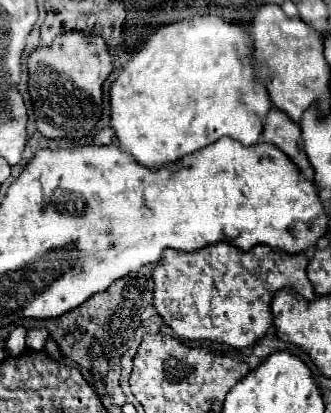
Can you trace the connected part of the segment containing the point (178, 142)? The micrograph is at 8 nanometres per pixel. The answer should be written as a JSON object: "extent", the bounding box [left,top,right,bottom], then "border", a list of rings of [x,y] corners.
{"extent":[111,17,271,169],"border":[[[193,17],[181,23],[161,27],[151,39],[125,63],[119,77],[113,81],[111,95],[111,129],[125,153],[131,153],[139,165],[159,169],[183,155],[195,153],[217,139],[229,135],[231,139],[253,145],[263,131],[263,115],[271,109],[267,89],[255,81],[251,65],[251,39],[247,33],[219,17]]]}

